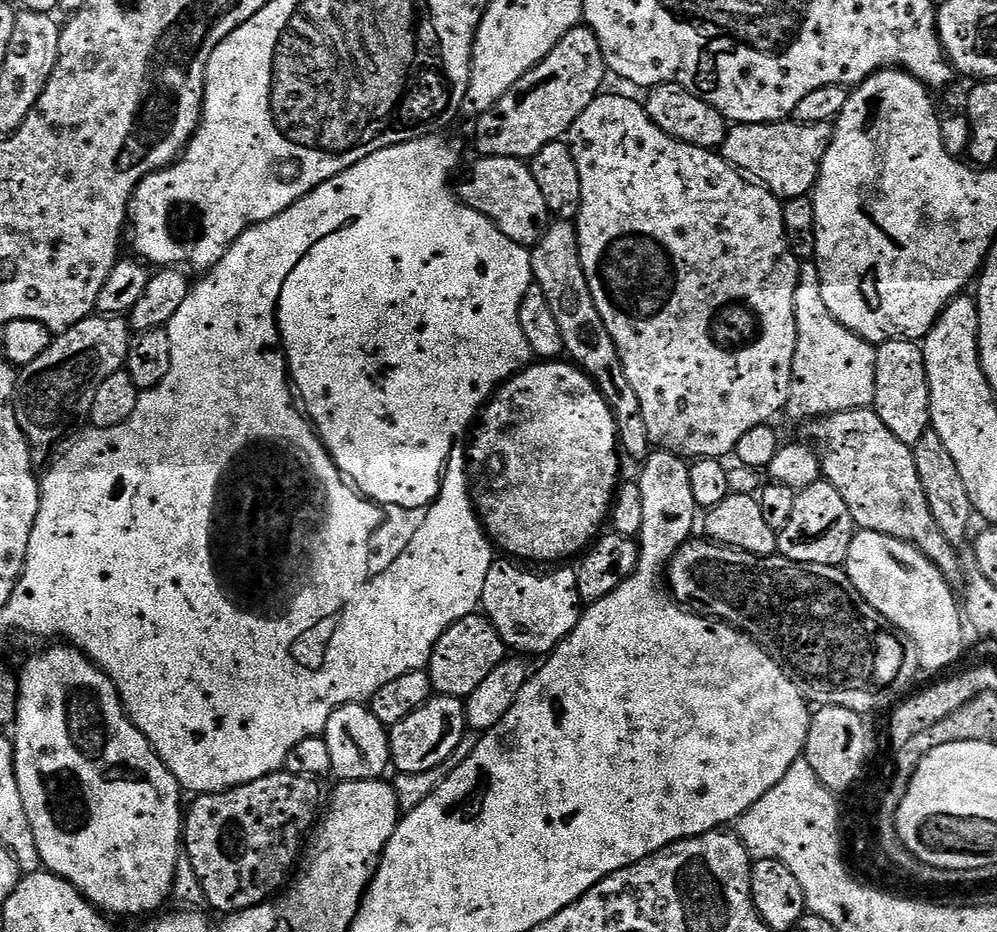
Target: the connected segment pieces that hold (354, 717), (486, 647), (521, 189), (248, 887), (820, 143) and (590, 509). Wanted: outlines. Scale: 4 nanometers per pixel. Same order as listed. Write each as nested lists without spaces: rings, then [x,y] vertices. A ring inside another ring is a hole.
[[[347,704],[337,708],[332,713],[330,722],[324,731],[324,741],[326,746],[330,746],[330,762],[332,771],[341,781],[345,780],[379,780],[385,775],[384,771],[389,771],[392,752],[388,749],[389,729],[378,718],[374,718],[371,707],[364,704]]]
[[[473,614],[454,622],[438,638],[426,669],[433,693],[467,698],[482,686],[482,681],[506,658],[506,645],[492,621],[483,614]]]
[[[480,156],[455,181],[454,192],[461,204],[478,210],[516,244],[531,249],[550,223],[550,213],[531,167],[509,156]],[[457,183],[457,184],[456,184]]]
[[[281,770],[237,788],[206,792],[193,799],[196,801],[189,812],[187,809],[182,824],[182,848],[193,863],[194,874],[205,891],[209,909],[217,908],[220,914],[241,912],[271,901],[285,887],[290,873],[297,867],[306,837],[313,831],[322,808],[322,796],[320,800],[320,788],[316,784],[319,783],[311,776]]]
[[[827,120],[817,124],[738,124],[729,127],[722,155],[733,168],[764,185],[785,202],[799,196],[807,197],[815,189],[822,158],[832,141],[832,130],[833,125]]]
[[[536,362],[511,377],[491,397],[490,403],[483,409],[482,420],[484,416],[484,425],[481,426],[476,441],[473,444],[471,441],[470,444],[470,463],[467,465],[466,475],[470,481],[472,506],[476,509],[477,517],[489,541],[499,551],[500,548],[504,551],[501,553],[507,554],[517,561],[560,560],[556,562],[564,562],[567,561],[564,560],[567,556],[577,555],[576,557],[579,557],[601,535],[602,529],[600,527],[606,524],[609,519],[612,501],[616,494],[618,481],[621,479],[621,477],[619,478],[621,453],[618,451],[616,419],[612,416],[610,406],[604,401],[604,395],[601,394],[600,389],[588,379],[581,369],[568,362],[560,363]]]

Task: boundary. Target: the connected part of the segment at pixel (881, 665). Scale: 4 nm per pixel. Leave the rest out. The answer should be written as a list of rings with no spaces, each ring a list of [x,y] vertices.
[[[707,538],[696,539],[689,539],[668,561],[666,587],[672,599],[689,612],[720,620],[746,633],[780,661],[805,700],[816,706],[842,706],[869,714],[895,705],[913,687],[912,679],[921,667],[912,640],[897,632],[886,617],[858,594],[843,567],[799,564],[779,554],[755,556]]]

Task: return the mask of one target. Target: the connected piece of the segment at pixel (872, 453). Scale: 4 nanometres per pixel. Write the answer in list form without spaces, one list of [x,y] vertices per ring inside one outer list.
[[[872,408],[836,412],[811,421],[807,428],[813,436],[811,439],[822,449],[823,479],[842,494],[842,502],[850,506],[857,529],[907,540],[926,554],[949,582],[956,582],[960,576],[960,556],[956,553],[959,551],[957,545],[946,542],[946,534],[938,530],[934,514],[930,514],[930,502],[926,502],[926,490],[922,490],[922,482],[918,482],[912,448],[894,438],[894,434],[886,430],[886,422],[882,422]]]

